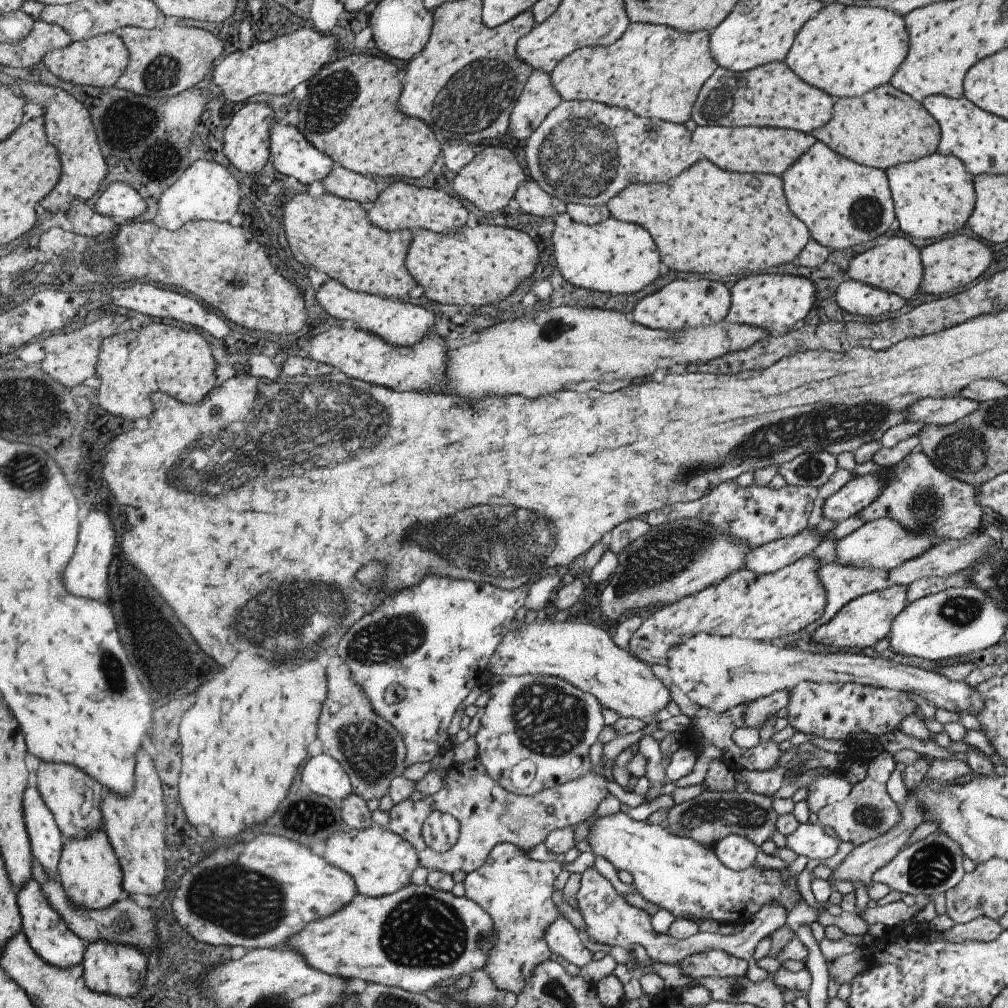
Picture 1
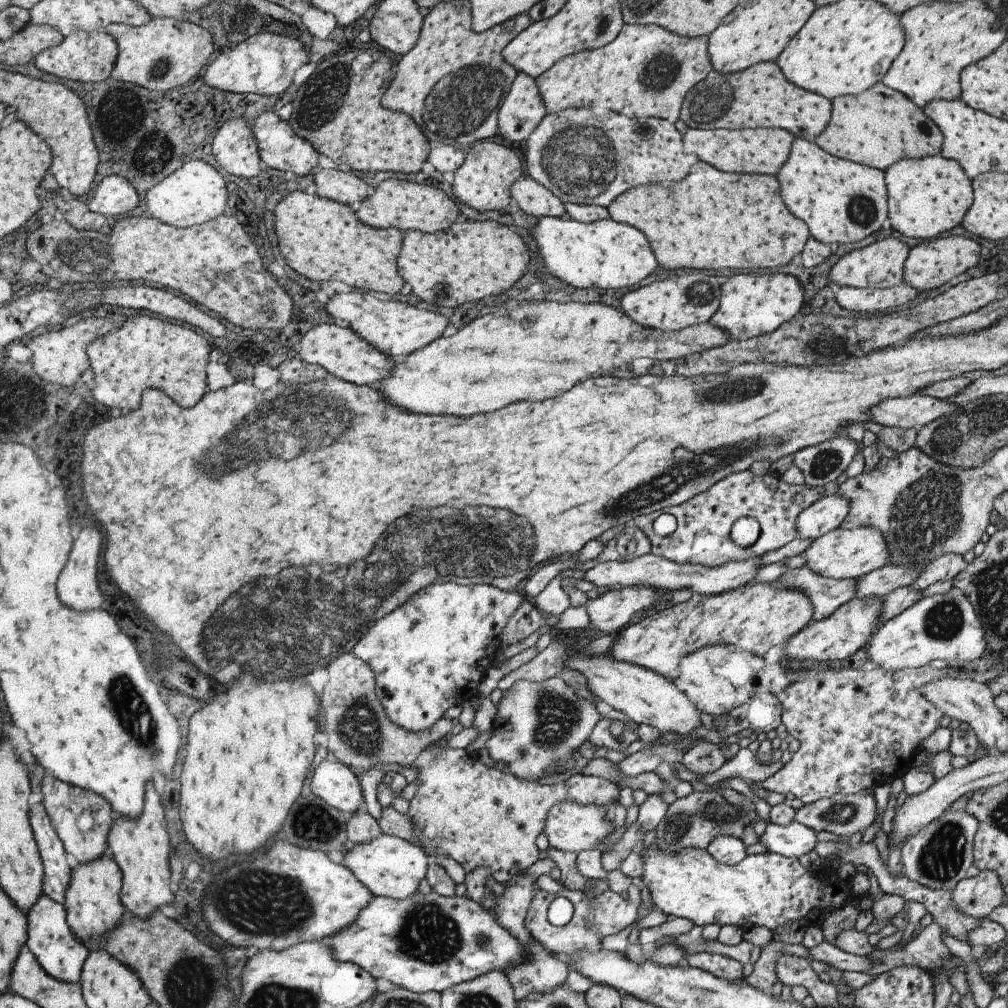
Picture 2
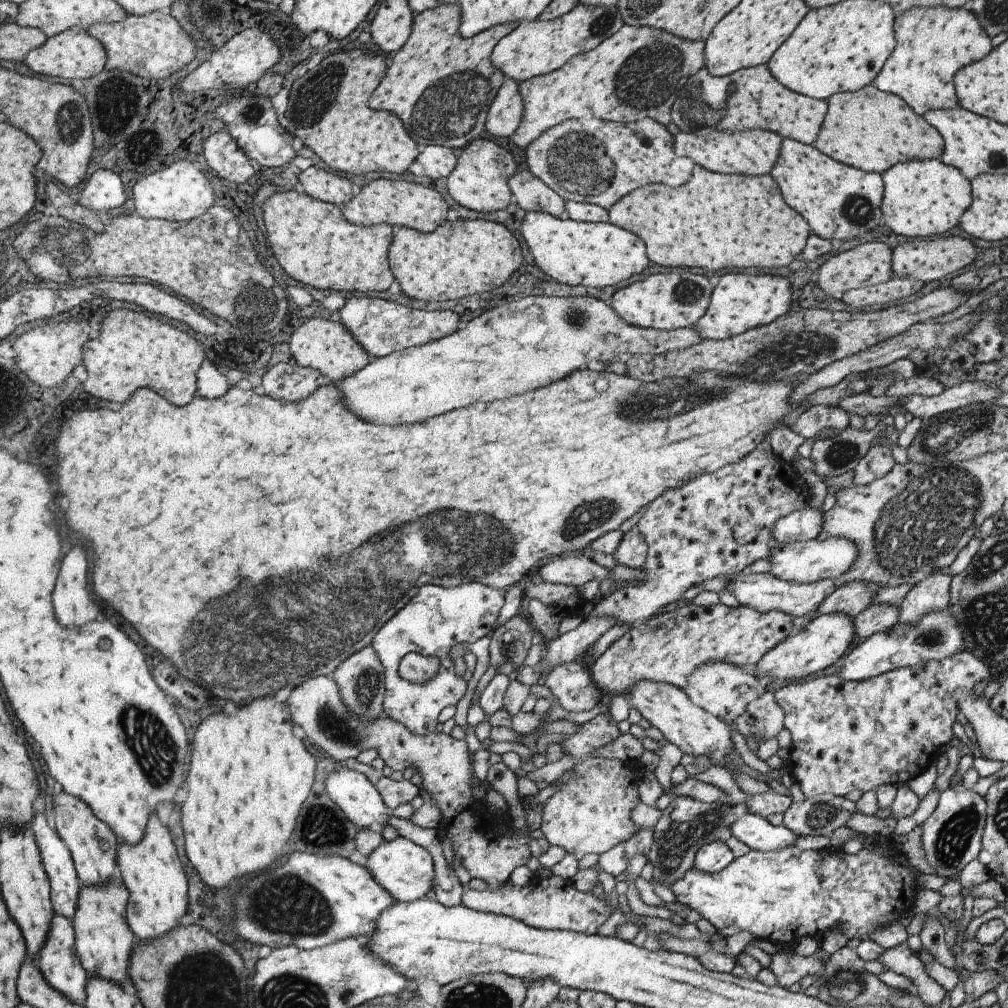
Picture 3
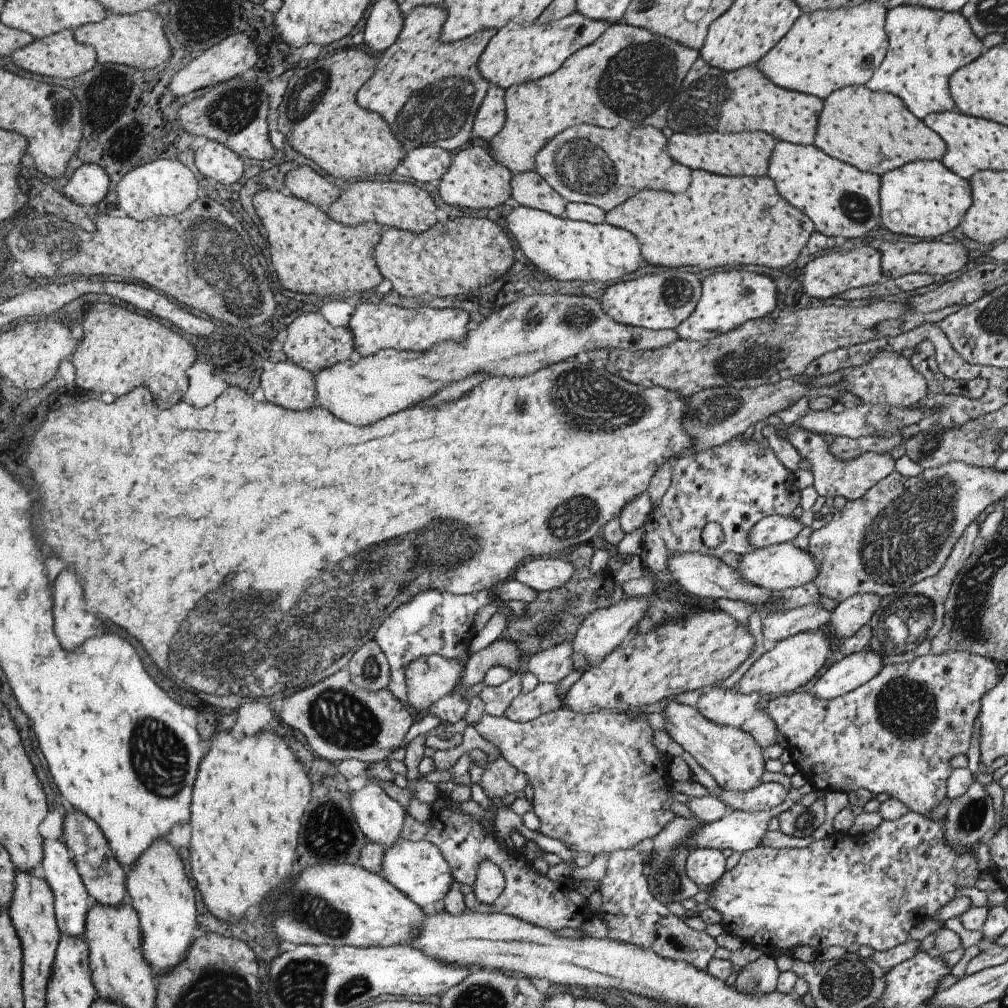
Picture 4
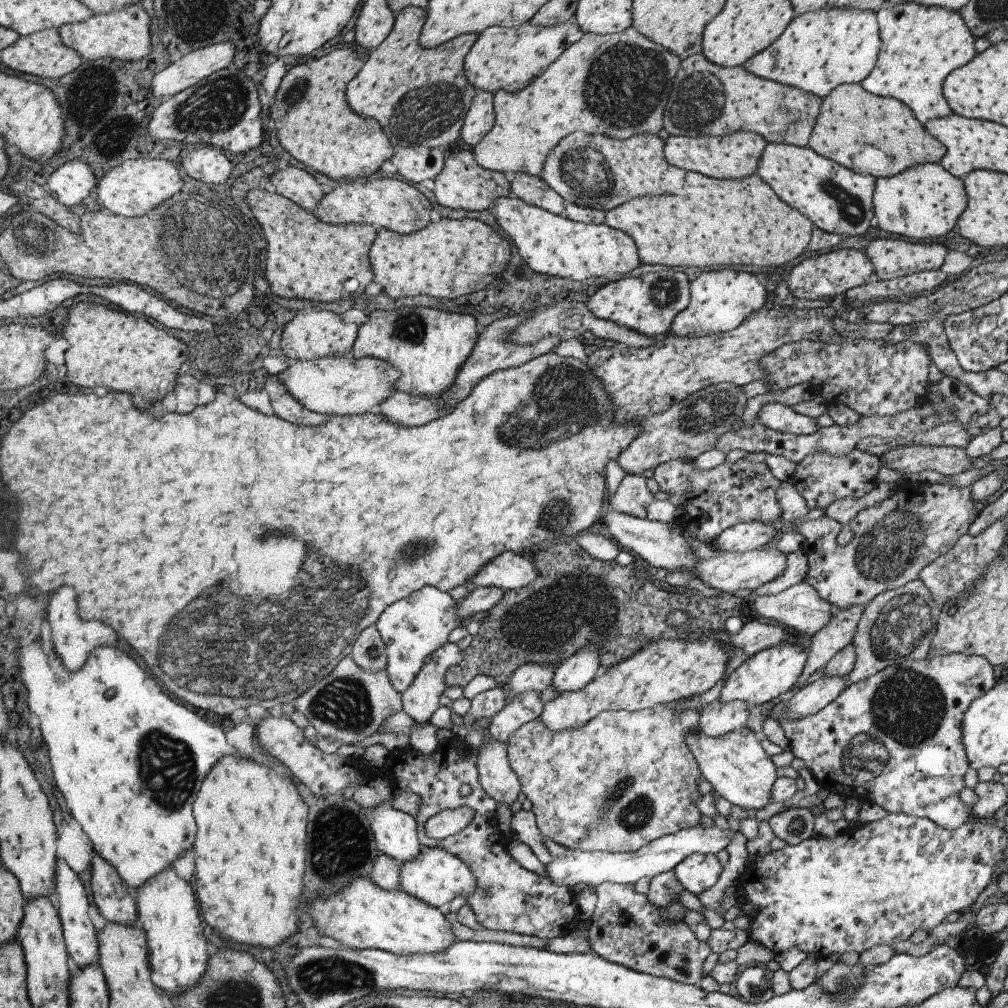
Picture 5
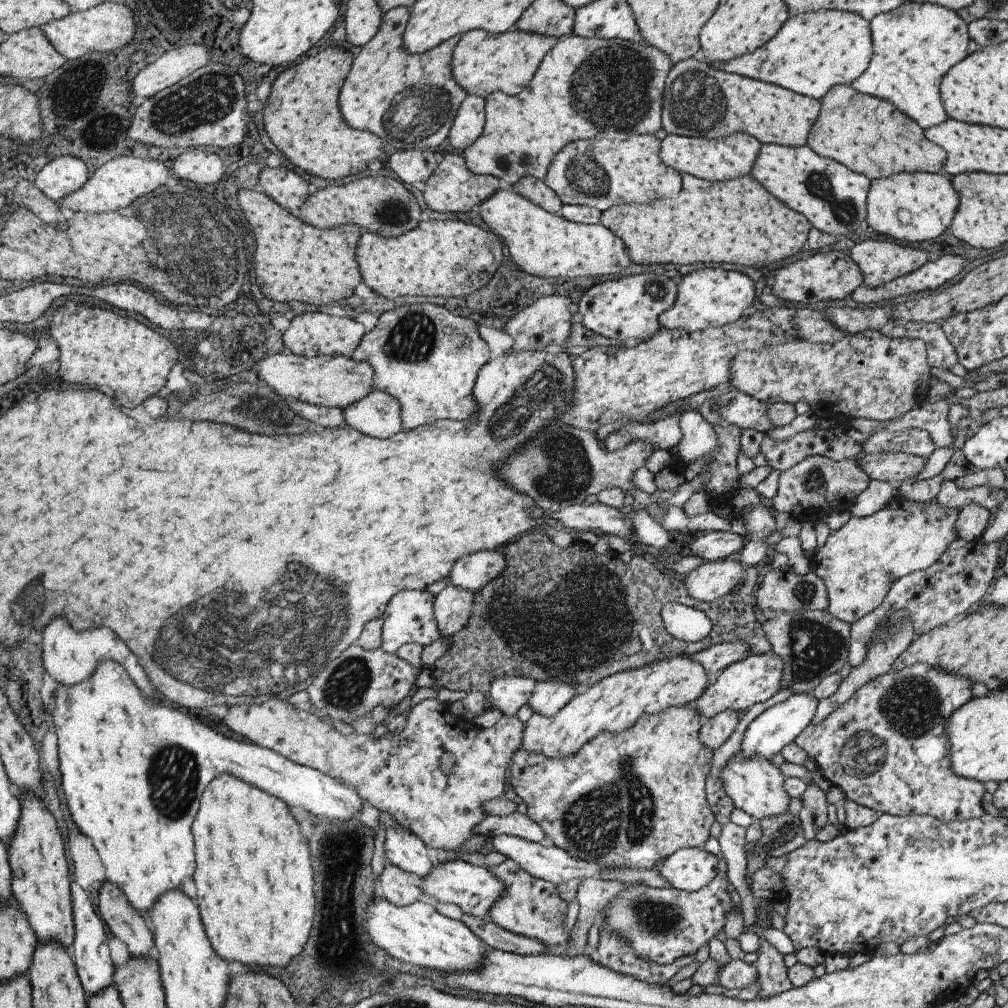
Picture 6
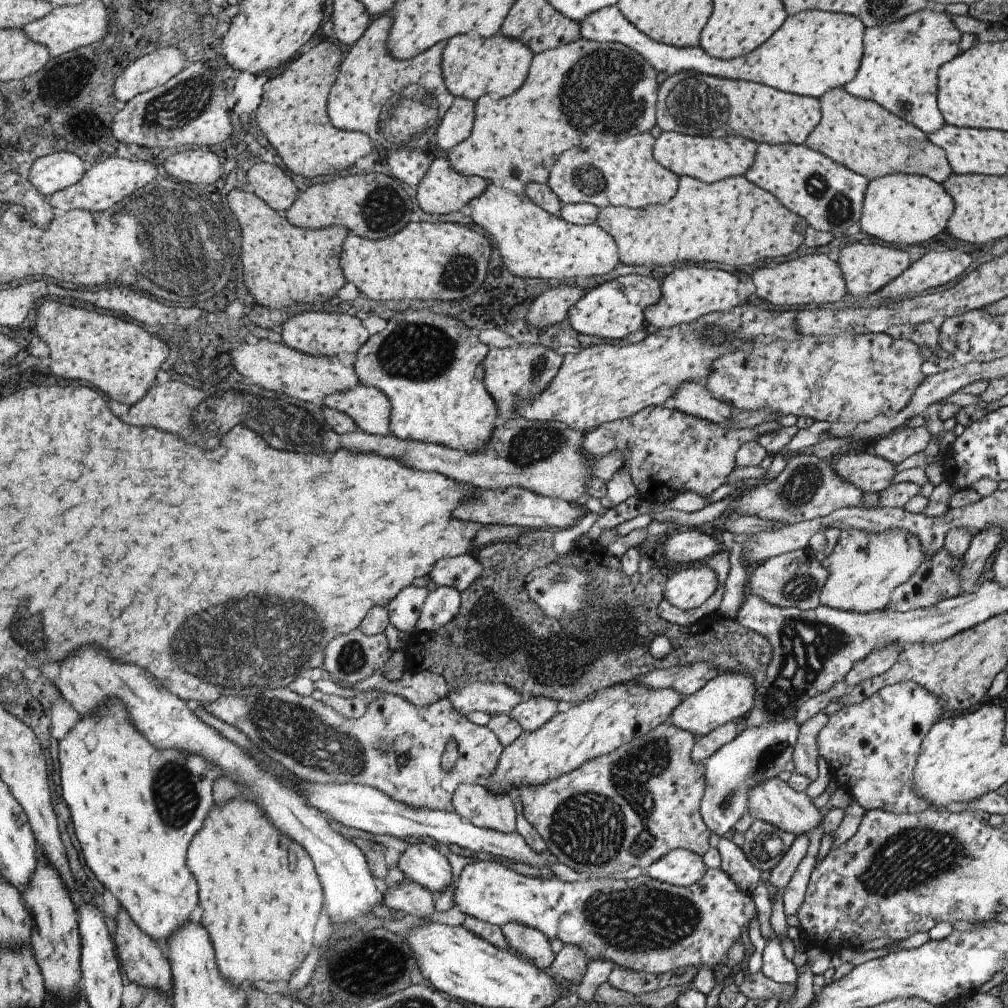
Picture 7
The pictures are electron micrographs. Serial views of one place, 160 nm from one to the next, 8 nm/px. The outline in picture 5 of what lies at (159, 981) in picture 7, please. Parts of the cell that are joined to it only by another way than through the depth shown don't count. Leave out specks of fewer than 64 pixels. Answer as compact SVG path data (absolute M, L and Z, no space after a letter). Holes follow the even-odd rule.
M95 852L90 870L88 878L100 914L110 922L140 926L134 890L113 864Z

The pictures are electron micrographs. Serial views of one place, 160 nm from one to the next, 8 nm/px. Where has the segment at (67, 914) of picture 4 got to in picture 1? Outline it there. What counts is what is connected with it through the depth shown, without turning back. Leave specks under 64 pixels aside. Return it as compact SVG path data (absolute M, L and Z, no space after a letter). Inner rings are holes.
M29 787L26 790L24 800L26 825L31 837L31 844L34 850L34 856L37 857L46 868L48 875L52 879L59 879L60 860L62 858L62 850L65 847L65 836L60 826L57 824L55 814L47 806L41 791L38 787Z

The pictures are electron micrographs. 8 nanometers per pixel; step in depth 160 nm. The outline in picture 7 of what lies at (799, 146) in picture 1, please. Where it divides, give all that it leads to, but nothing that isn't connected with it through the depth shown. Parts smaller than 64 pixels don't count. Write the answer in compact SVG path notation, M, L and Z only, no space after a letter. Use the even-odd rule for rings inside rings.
M675 131L662 132L654 140L653 158L679 177L687 175L704 183L712 183L727 177L743 175L751 166L756 143L744 136L729 135L721 138L684 135Z

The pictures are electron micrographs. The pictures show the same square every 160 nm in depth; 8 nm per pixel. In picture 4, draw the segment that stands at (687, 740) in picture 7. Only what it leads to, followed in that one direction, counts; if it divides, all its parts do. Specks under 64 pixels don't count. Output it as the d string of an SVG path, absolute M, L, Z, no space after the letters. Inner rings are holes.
M562 706L524 723L486 712L475 729L481 738L496 746L507 762L522 772L526 782L531 784L532 811L539 820L537 832L559 840L570 851L593 856L599 852L610 853L639 846L641 841L651 840L675 816L663 808L663 802L669 800L670 794L667 772L670 757L653 747L651 736L654 731L645 721L645 716L609 710L582 715Z

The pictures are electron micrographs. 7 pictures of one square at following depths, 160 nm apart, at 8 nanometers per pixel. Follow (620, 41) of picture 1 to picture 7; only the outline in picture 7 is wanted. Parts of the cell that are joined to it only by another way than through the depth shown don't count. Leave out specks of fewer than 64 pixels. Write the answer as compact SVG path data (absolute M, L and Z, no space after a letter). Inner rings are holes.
M579 38L566 45L558 46L554 49L547 49L540 53L535 53L533 62L530 64L529 74L525 82L519 88L519 92L512 92L507 98L499 99L492 95L482 96L476 102L476 119L474 131L466 141L458 144L447 152L448 158L455 169L464 175L479 175L487 179L491 184L505 186L512 193L522 194L524 186L528 182L546 183L548 181L549 170L557 160L557 157L564 151L573 147L586 149L593 141L618 141L620 138L631 136L632 134L647 133L656 124L654 117L656 111L656 92L658 84L655 81L656 70L638 53L632 51L628 46L621 43L600 43Z

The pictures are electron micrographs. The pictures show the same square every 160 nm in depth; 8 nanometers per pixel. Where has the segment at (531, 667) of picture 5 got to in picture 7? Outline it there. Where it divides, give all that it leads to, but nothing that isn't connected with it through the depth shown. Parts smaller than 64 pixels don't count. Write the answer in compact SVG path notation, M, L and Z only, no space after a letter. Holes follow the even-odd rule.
M487 681L452 688L447 698L463 715L478 710L492 716L508 714L524 697L505 683Z

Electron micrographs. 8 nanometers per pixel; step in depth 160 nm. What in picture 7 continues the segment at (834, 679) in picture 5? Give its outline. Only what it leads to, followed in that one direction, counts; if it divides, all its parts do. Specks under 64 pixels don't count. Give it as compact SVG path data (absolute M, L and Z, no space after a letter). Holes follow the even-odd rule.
M794 718L744 728L738 735L710 754L704 763L704 793L699 812L705 826L719 836L730 830L737 819L746 812L747 790L769 777L777 777L789 760L798 733Z

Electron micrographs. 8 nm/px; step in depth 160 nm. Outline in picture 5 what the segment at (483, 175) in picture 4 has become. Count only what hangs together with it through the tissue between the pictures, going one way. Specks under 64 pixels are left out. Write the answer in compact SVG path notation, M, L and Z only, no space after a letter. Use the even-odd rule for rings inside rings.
M460 150L449 153L443 172L436 178L433 192L442 206L461 208L461 210L487 210L497 199L509 194L508 174L492 171L478 163L474 150Z

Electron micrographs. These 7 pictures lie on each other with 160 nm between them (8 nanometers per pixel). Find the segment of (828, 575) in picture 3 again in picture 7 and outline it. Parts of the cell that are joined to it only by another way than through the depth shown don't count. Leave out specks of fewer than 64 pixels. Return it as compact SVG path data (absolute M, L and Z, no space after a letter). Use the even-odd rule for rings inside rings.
M685 568L667 577L662 598L681 610L701 606L718 587L718 580L712 568Z

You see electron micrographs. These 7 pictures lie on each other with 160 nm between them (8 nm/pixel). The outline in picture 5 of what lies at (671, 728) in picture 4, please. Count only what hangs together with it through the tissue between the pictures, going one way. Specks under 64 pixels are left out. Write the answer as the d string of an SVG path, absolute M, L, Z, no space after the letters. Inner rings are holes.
M743 726L723 736L710 737L697 728L694 733L684 736L684 742L696 760L700 775L711 784L715 794L727 802L741 808L759 808L770 802L770 790L775 776L775 767L761 745L755 739L754 732Z

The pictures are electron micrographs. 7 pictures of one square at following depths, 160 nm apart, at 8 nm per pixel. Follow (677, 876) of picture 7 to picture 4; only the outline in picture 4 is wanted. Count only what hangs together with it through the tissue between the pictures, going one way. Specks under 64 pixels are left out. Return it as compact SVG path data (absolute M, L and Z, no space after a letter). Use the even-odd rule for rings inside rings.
M699 848L691 850L684 862L686 875L703 889L714 883L725 870L725 859L720 850Z

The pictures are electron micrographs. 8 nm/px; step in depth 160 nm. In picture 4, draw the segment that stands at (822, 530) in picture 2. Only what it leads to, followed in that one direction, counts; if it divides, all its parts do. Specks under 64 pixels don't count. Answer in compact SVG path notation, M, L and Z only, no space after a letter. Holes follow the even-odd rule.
M769 515L749 529L747 544L759 548L790 542L802 527L801 522L792 516Z

